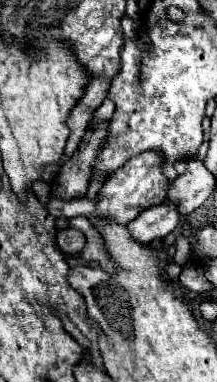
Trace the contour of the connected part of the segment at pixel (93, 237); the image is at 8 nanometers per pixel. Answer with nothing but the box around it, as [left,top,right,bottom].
[68,216,118,274]

